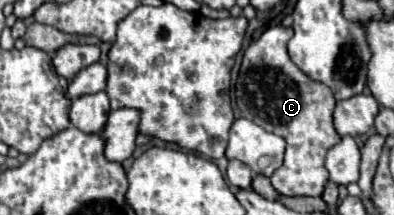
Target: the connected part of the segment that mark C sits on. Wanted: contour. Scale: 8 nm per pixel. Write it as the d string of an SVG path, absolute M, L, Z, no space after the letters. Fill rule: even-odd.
M270 26L246 48L236 80L236 106L244 118L286 140L284 164L272 174L272 186L284 196L322 196L328 184L324 168L326 148L332 148L340 140L332 124L336 98L326 84L308 78L290 60L286 44L292 34L292 28Z

